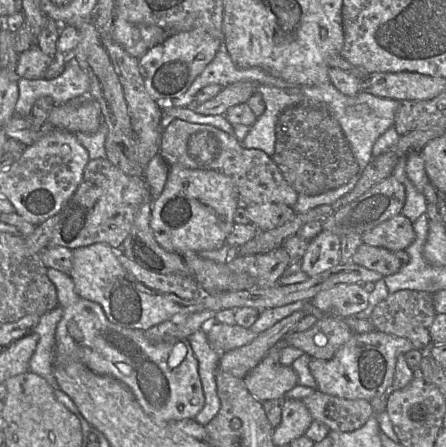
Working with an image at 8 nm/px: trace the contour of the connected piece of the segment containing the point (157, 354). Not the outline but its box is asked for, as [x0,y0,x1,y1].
[47,268,205,421]

